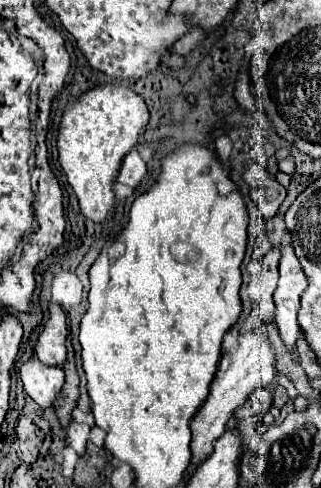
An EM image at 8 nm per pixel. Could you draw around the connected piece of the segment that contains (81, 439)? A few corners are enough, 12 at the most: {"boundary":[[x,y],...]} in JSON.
{"boundary":[[69,423],[67,445],[81,457],[87,449],[89,425]]}

